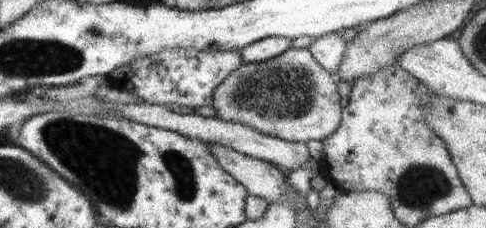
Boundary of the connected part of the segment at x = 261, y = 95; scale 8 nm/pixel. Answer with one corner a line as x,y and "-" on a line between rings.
307,46
288,49
279,57
269,58
269,61
243,62
239,69
229,73
225,81
221,81
221,85
213,91
212,106
215,117
225,122
249,126
265,136
273,136
289,142
307,143
311,140
322,142
338,129
343,117
341,99
336,78
315,61
310,46

